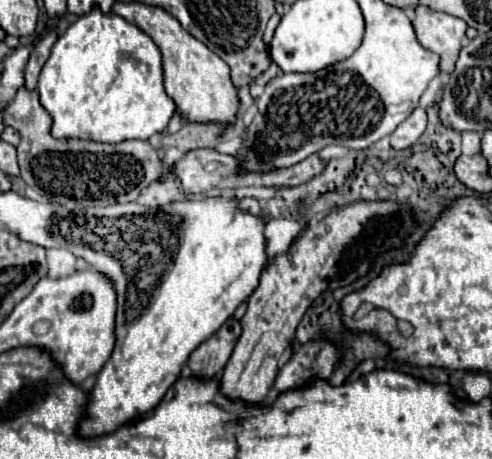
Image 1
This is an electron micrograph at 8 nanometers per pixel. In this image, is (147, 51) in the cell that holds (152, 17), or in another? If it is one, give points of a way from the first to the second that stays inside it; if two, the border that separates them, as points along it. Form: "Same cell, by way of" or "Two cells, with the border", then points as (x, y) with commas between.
Two cells, with the border (111, 14), (119, 15), (126, 19), (126, 21), (133, 23), (156, 43), (162, 54), (164, 89), (166, 90), (166, 95), (172, 100)

